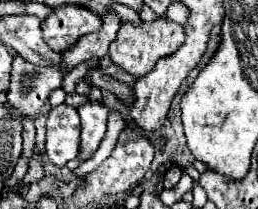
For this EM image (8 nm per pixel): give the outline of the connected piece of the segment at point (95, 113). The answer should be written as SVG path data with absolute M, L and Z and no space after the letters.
M87 101L85 105L77 109L77 113L81 117L81 143L79 143L79 157L67 163L71 171L79 167L83 161L93 157L107 129L107 107L105 105Z

